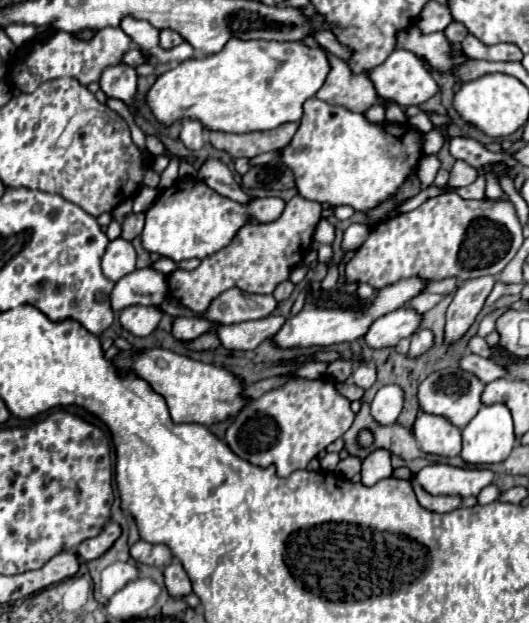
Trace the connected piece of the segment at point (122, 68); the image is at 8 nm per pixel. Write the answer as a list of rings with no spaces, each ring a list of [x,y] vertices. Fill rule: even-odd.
[[[118,64],[118,66],[104,70],[104,76],[100,78],[100,88],[108,96],[120,98],[130,106],[134,100],[134,94],[136,94],[136,78],[138,78],[138,74],[132,66]]]

